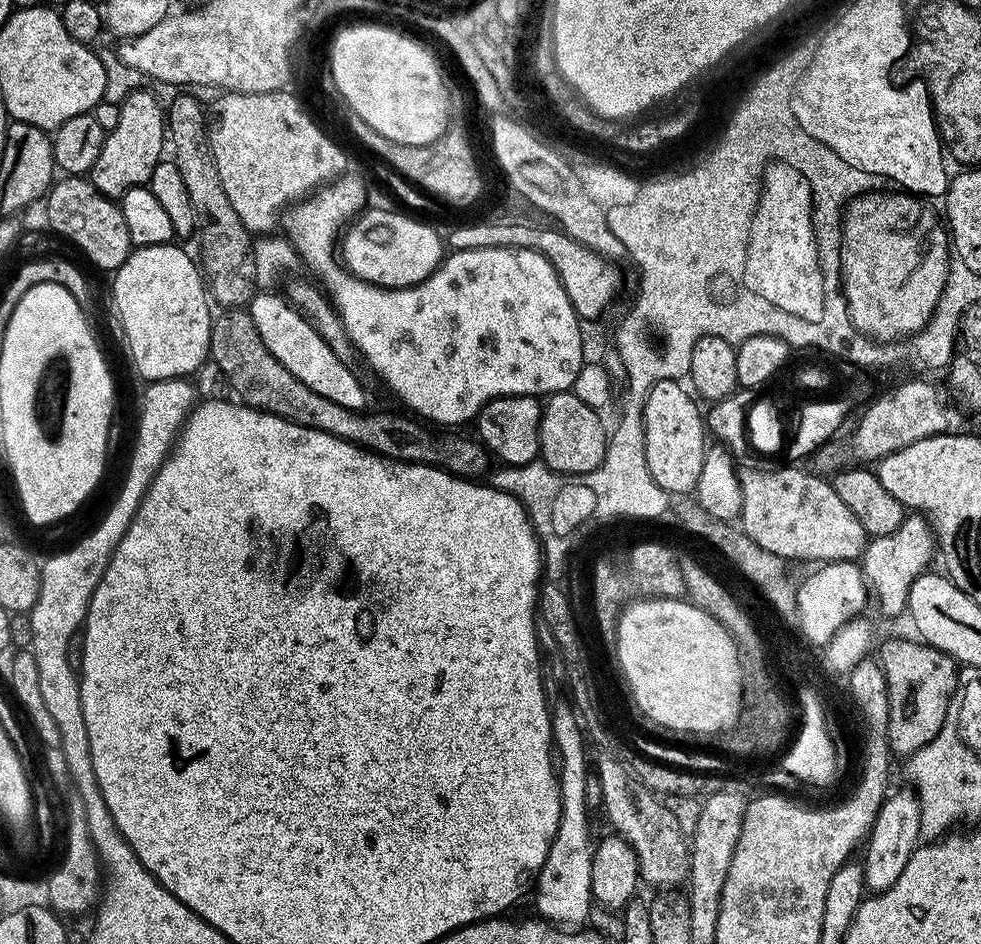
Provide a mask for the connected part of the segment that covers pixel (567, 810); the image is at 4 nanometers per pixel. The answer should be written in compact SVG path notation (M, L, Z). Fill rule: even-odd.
M571 703L555 705L551 713L552 742L558 753L558 783L560 785L560 821L554 834L554 842L550 842L550 854L546 854L546 862L542 862L542 870L536 876L534 893L536 892L536 908L545 916L543 919L552 926L568 926L564 924L580 924L589 919L594 907L591 892L591 860L593 845L588 844L588 815L590 809L586 798L586 778L590 775L590 756L584 753L586 734L581 721Z

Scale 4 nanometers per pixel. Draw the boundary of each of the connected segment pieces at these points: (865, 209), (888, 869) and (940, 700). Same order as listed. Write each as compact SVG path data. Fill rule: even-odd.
M903 190L897 196L864 196L864 200L856 200L856 204L852 204L852 212L848 212L848 236L844 236L843 241L845 247L840 287L853 326L869 341L899 342L915 336L930 322L942 295L940 286L946 264L944 239L949 235L946 228L940 225L936 212L937 209L919 195ZM926 240L930 240L928 252L934 252L936 258L926 258Z
M912 790L895 792L893 791L885 799L883 806L878 810L872 828L868 832L867 841L862 848L864 886L872 894L887 888L900 877L902 870L906 870L906 862L910 862L914 850L922 840L919 796Z
M892 636L881 642L878 663L888 683L888 747L897 757L913 756L934 739L938 730L942 730L942 722L946 722L946 710L958 687L958 661L919 639L903 640L900 636Z

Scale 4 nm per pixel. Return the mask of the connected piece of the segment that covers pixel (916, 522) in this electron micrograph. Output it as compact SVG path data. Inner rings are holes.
M920 514L905 515L902 526L894 534L874 536L867 541L862 567L871 595L880 603L880 608L888 616L896 616L908 607L908 595L919 576L925 575L928 563L934 556L934 533L932 525Z

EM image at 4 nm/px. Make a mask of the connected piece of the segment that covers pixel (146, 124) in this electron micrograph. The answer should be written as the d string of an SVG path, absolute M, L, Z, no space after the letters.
M137 91L119 103L118 126L105 135L102 154L98 154L98 162L92 167L92 185L104 196L119 198L126 194L126 190L145 187L150 174L154 174L154 166L165 155L166 112L162 104L144 91Z

